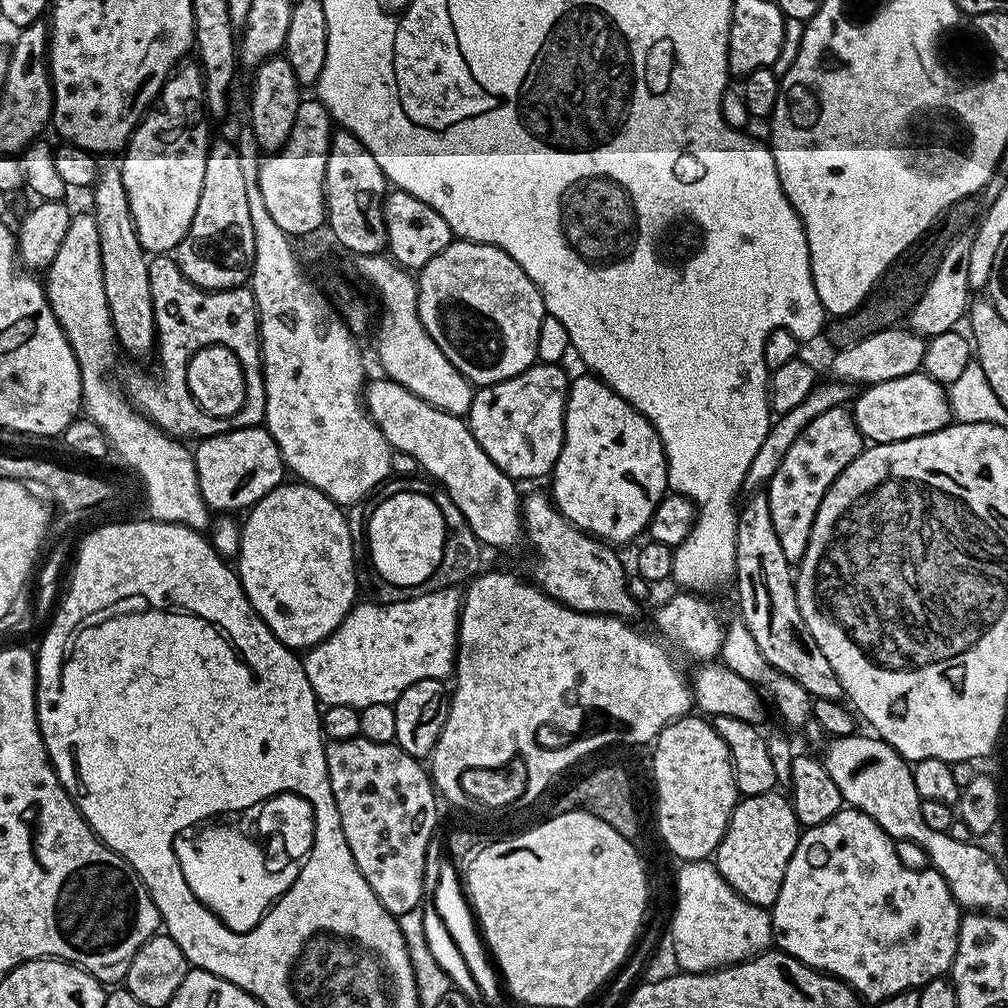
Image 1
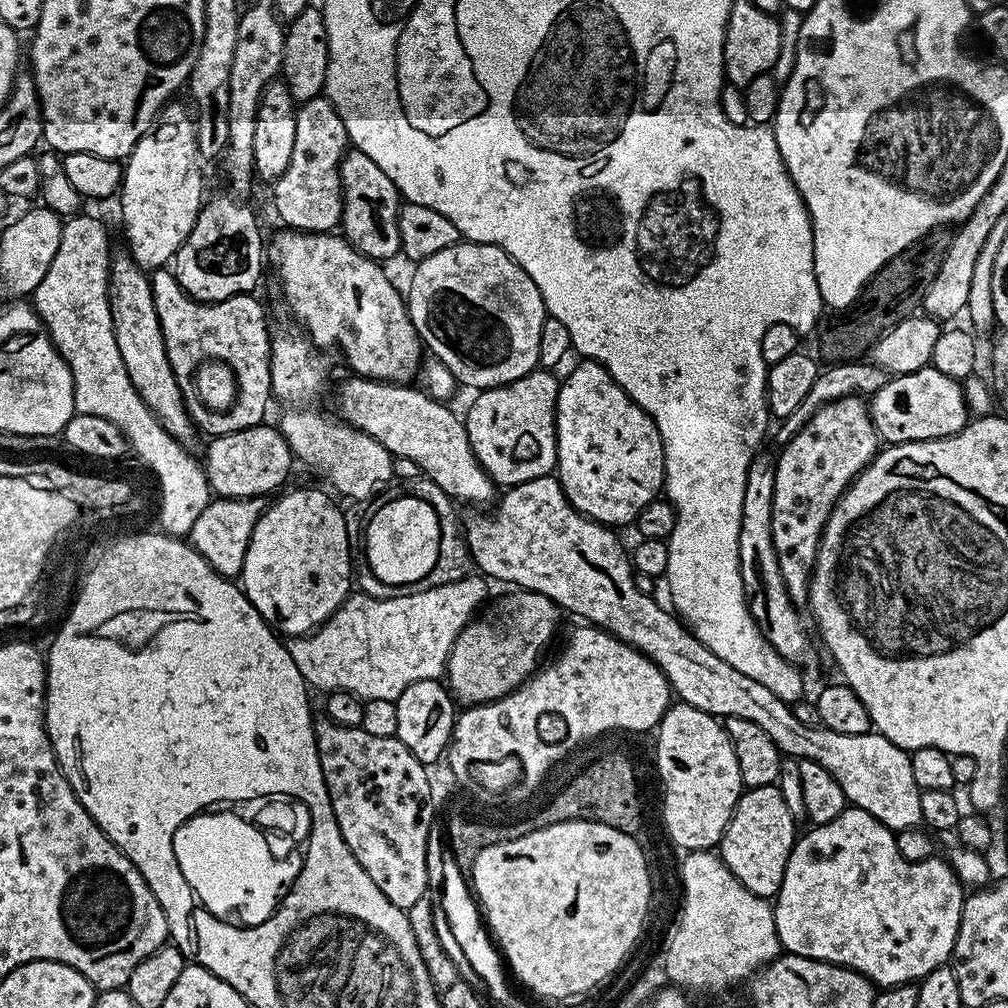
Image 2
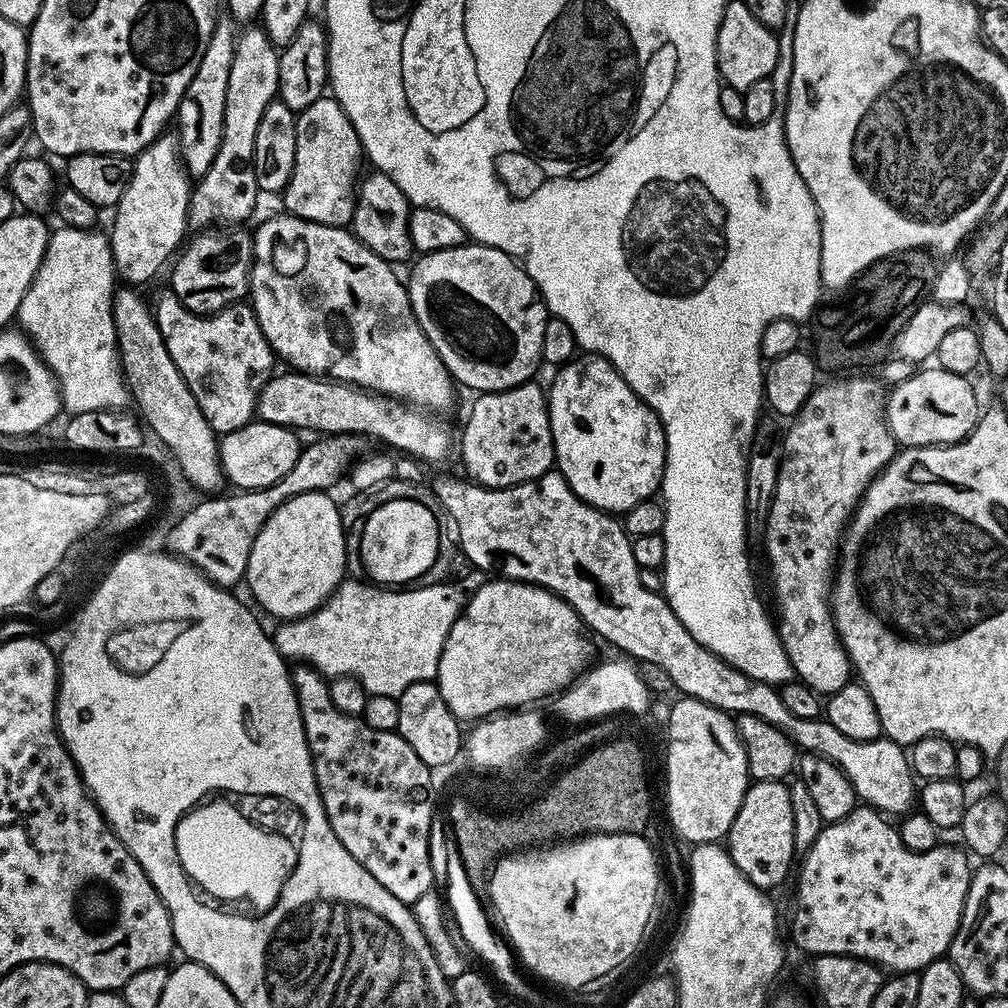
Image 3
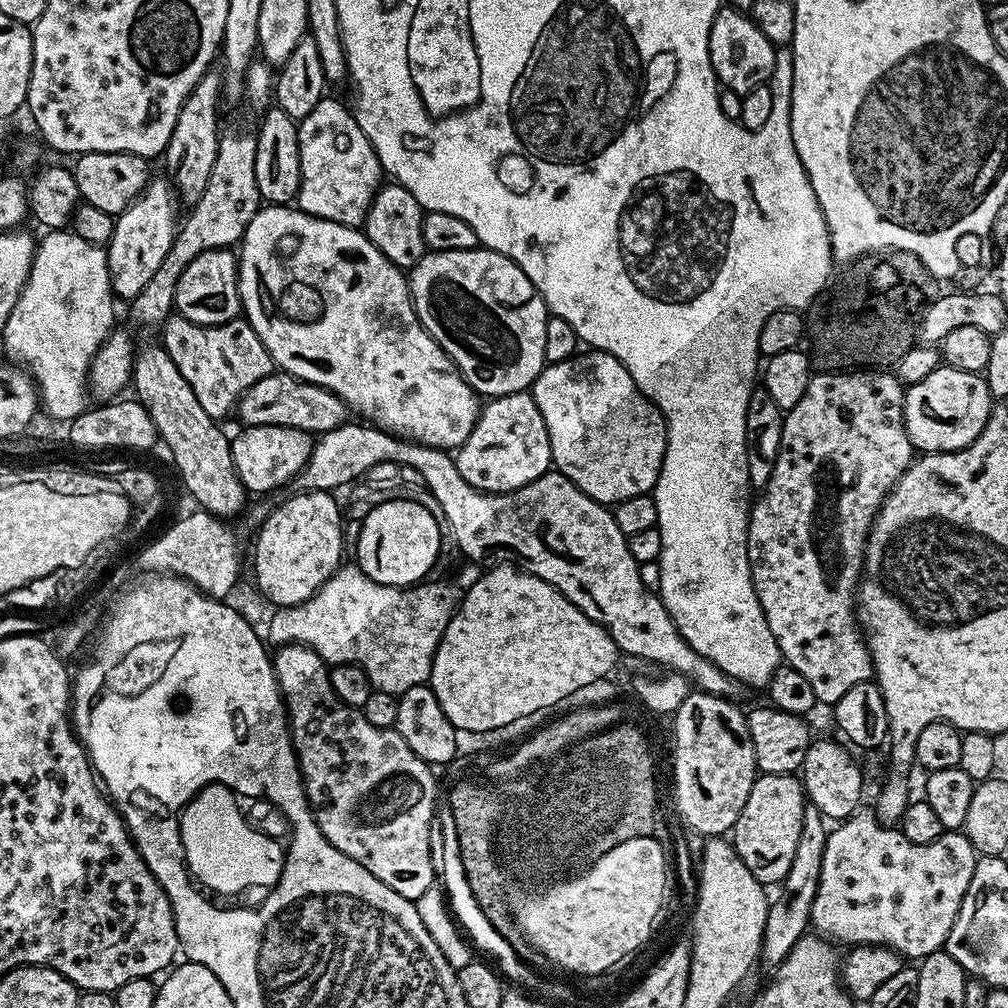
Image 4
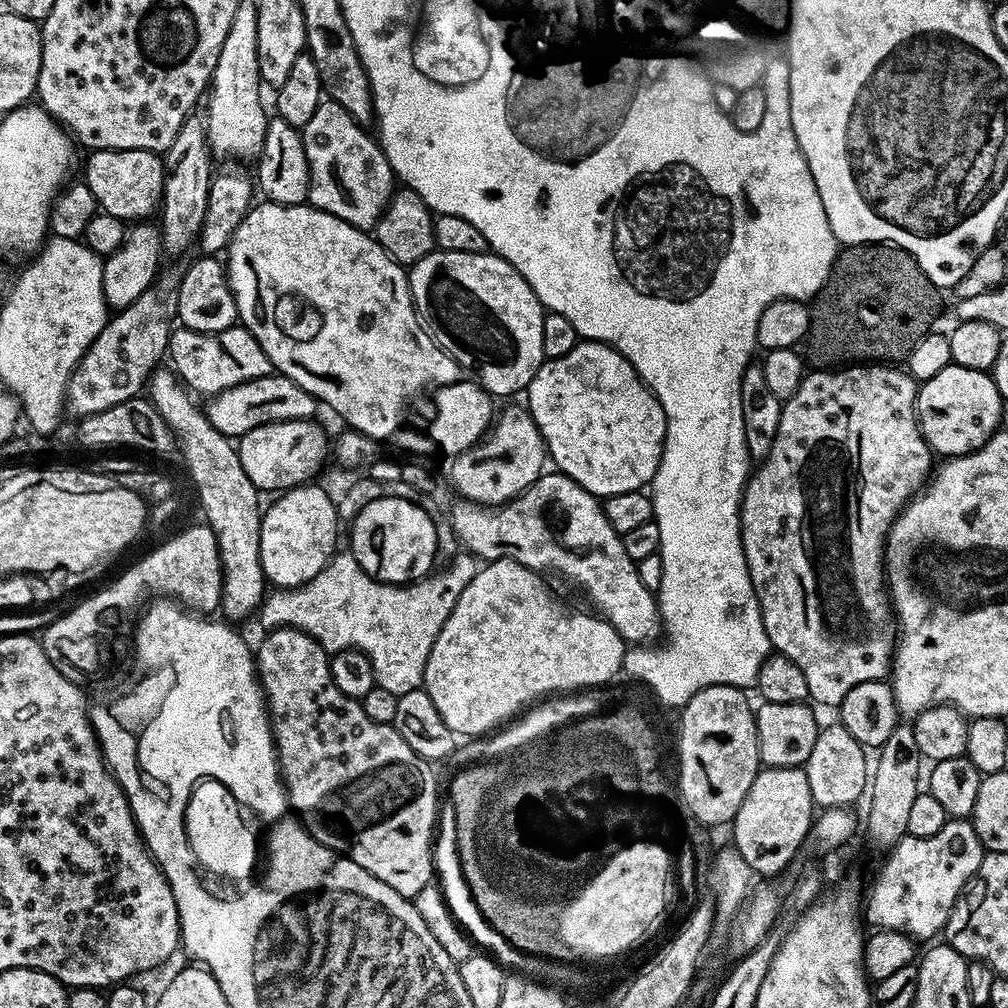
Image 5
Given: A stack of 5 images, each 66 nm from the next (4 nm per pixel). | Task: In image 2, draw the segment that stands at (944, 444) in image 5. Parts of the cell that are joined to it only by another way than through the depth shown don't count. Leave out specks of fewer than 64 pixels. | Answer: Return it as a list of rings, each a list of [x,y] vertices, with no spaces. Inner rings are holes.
[[[931,366],[889,379],[884,387],[871,397],[869,412],[877,435],[891,445],[952,436],[960,432],[970,418],[963,385]]]

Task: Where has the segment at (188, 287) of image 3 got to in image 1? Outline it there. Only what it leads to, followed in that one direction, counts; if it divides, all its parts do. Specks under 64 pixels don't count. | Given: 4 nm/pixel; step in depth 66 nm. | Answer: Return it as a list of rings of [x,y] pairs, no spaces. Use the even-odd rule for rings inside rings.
[[[213,139],[206,162],[206,178],[202,178],[202,198],[194,210],[194,222],[174,249],[176,265],[190,282],[208,292],[242,288],[251,281],[254,266],[254,226],[250,222],[253,201],[248,201],[250,176],[239,162],[231,139]]]

